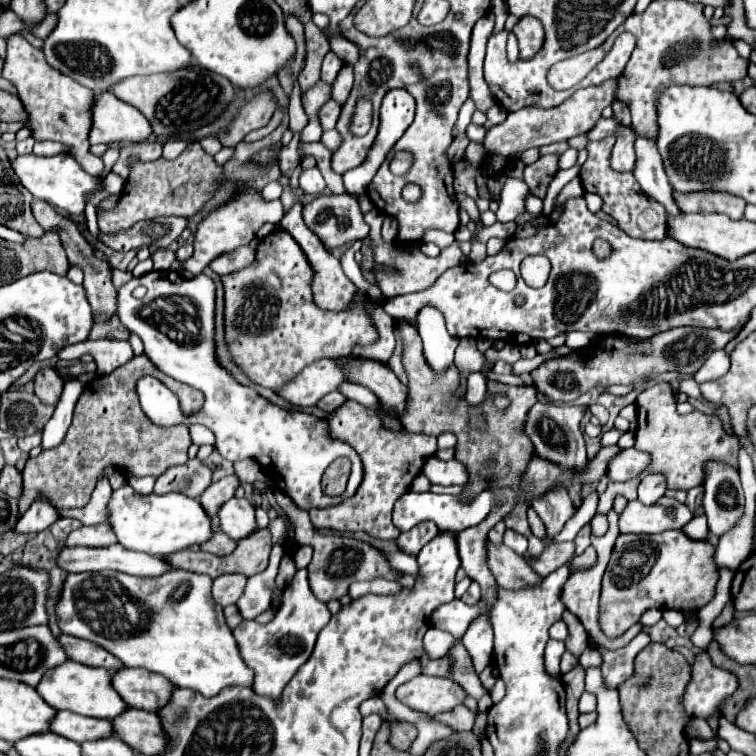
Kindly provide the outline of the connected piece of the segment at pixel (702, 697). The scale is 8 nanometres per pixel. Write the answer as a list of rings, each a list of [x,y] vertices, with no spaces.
[[[698,653],[692,667],[692,679],[684,695],[686,713],[702,719],[712,717],[720,709],[724,699],[734,693],[736,687],[738,681],[732,673],[716,669],[708,653]]]

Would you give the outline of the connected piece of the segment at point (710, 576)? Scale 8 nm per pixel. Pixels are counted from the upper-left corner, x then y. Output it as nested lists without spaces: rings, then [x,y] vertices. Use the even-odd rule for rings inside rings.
[[[680,529],[658,533],[658,537],[654,537],[654,539],[658,539],[658,541],[652,543],[648,535],[620,535],[616,539],[608,569],[606,569],[604,579],[602,579],[602,597],[600,597],[600,615],[598,615],[600,629],[602,629],[602,633],[606,633],[606,637],[620,637],[624,631],[628,631],[634,623],[640,621],[644,611],[648,611],[652,607],[656,607],[660,611],[666,611],[666,609],[696,611],[696,609],[704,607],[714,595],[718,571],[716,571],[716,565],[714,565],[714,549],[716,547],[710,545],[710,541],[694,541]],[[626,549],[644,551],[648,555],[648,561],[640,569],[620,567],[618,559],[622,555],[622,551],[626,551]]]

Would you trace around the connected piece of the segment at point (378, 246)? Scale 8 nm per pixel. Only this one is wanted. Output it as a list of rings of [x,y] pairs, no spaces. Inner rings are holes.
[[[372,209],[370,213],[364,215],[366,223],[370,225],[370,247],[372,247],[372,253],[374,253],[374,267],[378,265],[384,265],[384,267],[392,267],[394,273],[388,273],[388,271],[376,271],[376,285],[378,289],[382,291],[382,301],[386,299],[392,299],[396,295],[404,295],[404,293],[414,293],[414,291],[422,291],[422,289],[428,289],[430,285],[434,285],[434,281],[450,267],[454,265],[460,265],[466,261],[466,257],[462,255],[462,251],[458,249],[458,243],[450,245],[448,249],[442,249],[438,257],[430,259],[426,257],[424,253],[420,251],[414,251],[414,253],[406,253],[406,251],[398,251],[394,249],[392,243],[384,243],[382,237],[380,237],[380,225],[382,225],[382,219],[384,219],[384,213],[378,211],[378,209]],[[386,275],[388,277],[388,283],[386,283]]]

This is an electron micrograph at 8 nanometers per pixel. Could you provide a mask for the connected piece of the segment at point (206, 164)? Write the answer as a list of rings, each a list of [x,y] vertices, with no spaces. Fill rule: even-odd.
[[[196,141],[190,143],[174,161],[166,161],[164,157],[152,163],[138,161],[136,165],[132,165],[132,171],[116,207],[110,211],[98,209],[98,227],[106,233],[116,233],[132,227],[136,221],[154,219],[162,215],[190,217],[198,213],[212,197],[220,177],[222,167],[218,167],[214,159]]]

